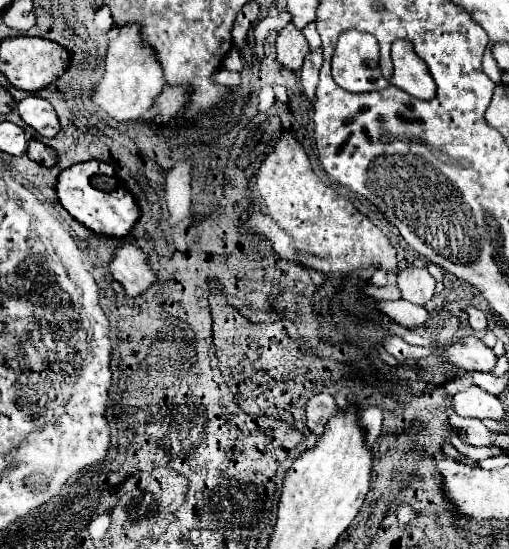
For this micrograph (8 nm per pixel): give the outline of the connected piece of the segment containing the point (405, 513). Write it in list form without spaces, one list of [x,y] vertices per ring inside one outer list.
[[[401,503],[395,513],[397,513],[399,523],[409,523],[409,521],[413,521],[417,517],[417,511],[411,505],[407,505],[407,503]]]

